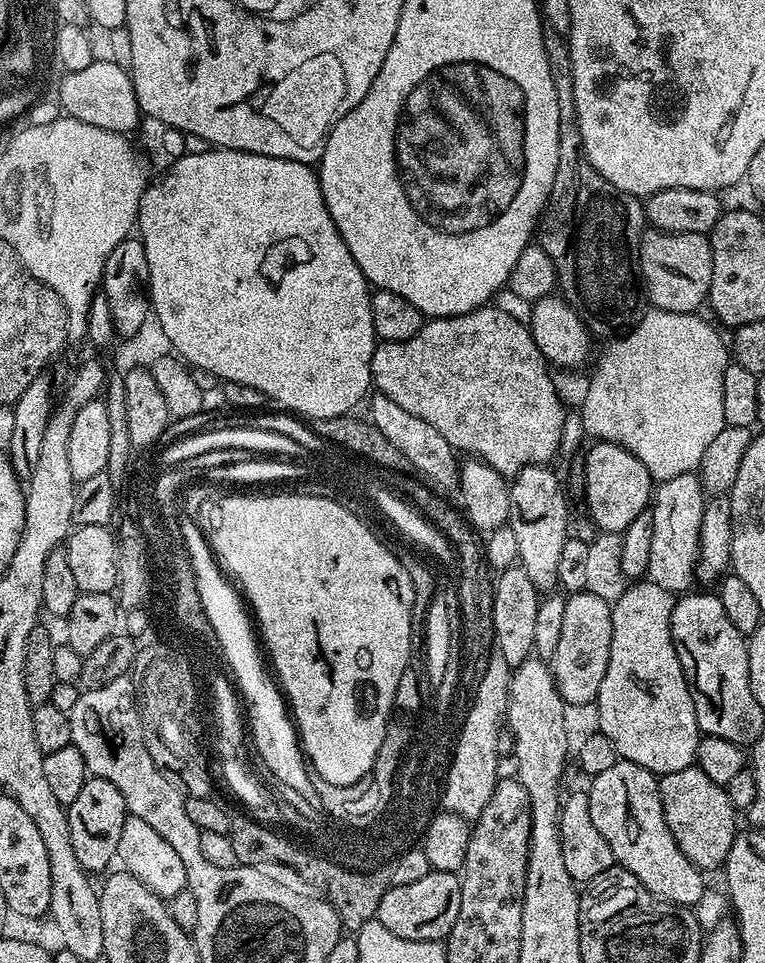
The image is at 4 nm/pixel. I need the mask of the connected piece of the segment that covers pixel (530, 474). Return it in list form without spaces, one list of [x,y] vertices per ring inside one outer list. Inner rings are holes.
[[[531,464],[523,468],[511,481],[510,514],[506,527],[514,530],[518,541],[518,556],[523,559],[523,569],[540,594],[552,594],[557,591],[558,561],[562,546],[568,541],[567,522],[570,515],[568,498],[560,480],[551,472],[551,467]]]

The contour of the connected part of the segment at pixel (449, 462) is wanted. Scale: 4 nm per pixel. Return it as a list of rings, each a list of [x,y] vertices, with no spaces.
[[[379,394],[373,395],[367,404],[366,416],[370,423],[378,430],[382,430],[382,434],[386,434],[386,438],[390,438],[390,442],[394,442],[398,450],[402,450],[404,457],[425,481],[431,482],[440,490],[445,490],[444,488],[450,487],[451,484],[453,487],[457,483],[458,453],[450,446],[450,442],[446,442],[446,438],[442,438],[442,434],[438,434],[438,430],[434,430],[434,426],[430,426],[430,422],[422,422],[422,418],[406,414],[402,406],[397,406],[391,398]]]

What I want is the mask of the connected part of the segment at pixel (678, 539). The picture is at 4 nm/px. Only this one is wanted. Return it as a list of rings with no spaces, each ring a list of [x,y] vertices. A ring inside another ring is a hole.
[[[691,472],[673,480],[665,480],[655,489],[650,504],[654,538],[650,538],[650,560],[646,576],[653,584],[662,586],[662,590],[684,594],[693,587],[705,503],[706,493],[700,485],[700,477]]]

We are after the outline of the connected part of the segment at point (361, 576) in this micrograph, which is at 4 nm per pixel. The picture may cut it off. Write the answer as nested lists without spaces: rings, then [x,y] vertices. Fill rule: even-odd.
[[[230,494],[225,502],[217,502],[212,512],[204,508],[204,517],[198,521],[214,555],[224,556],[248,588],[246,601],[256,611],[271,671],[290,705],[307,763],[338,788],[355,784],[375,765],[399,679],[410,668],[412,658],[410,610],[414,590],[410,574],[406,574],[401,557],[396,557],[358,516],[322,497]]]

